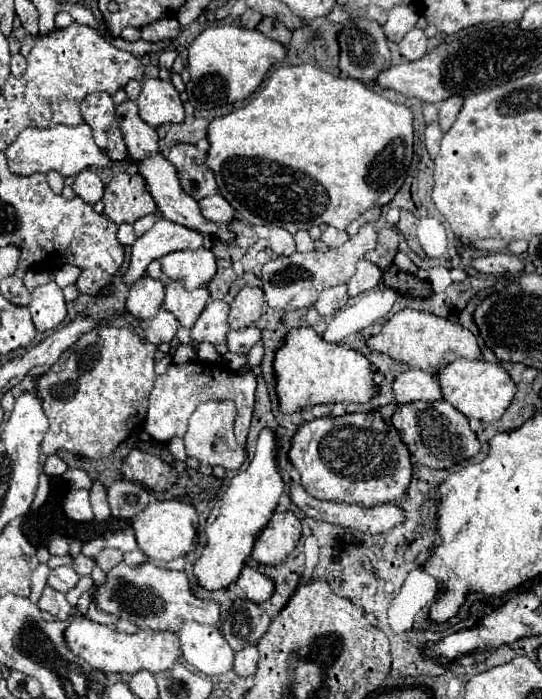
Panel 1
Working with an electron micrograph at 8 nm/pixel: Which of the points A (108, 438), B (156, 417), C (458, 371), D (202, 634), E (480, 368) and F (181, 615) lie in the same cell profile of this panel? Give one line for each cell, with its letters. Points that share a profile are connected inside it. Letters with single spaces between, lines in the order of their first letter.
A
B
C E
D
F

